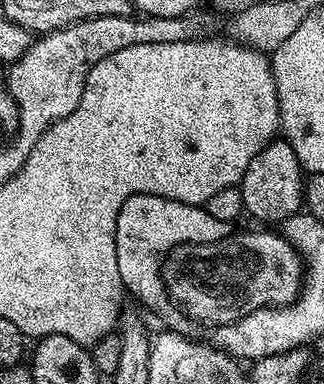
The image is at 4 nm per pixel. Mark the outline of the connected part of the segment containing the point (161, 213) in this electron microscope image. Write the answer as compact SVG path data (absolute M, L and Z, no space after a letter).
M136 194L120 206L120 214L116 218L116 267L120 269L122 287L127 293L130 292L146 308L162 315L162 320L171 332L189 333L192 327L191 321L185 312L179 310L172 303L170 296L166 293L166 284L162 280L162 262L173 248L181 244L203 244L213 240L223 240L225 236L231 235L232 224L229 220L221 220L208 214L208 210L201 204L185 204L176 202L172 198L160 198L152 194Z

